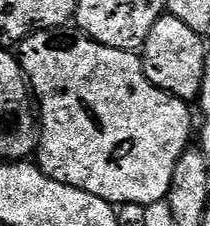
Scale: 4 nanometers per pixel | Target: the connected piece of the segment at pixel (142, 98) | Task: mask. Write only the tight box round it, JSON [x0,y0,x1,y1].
[18,31,194,207]

